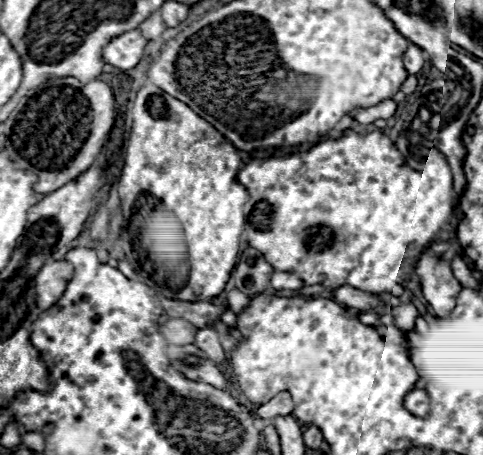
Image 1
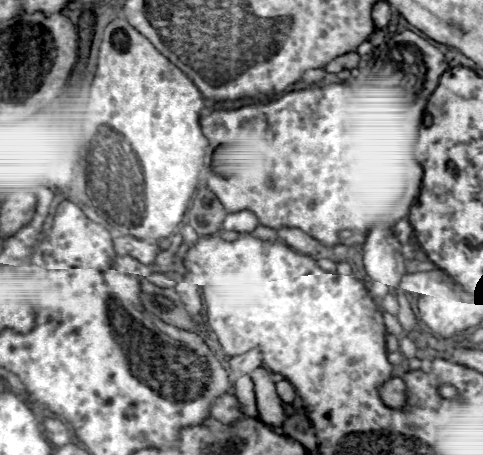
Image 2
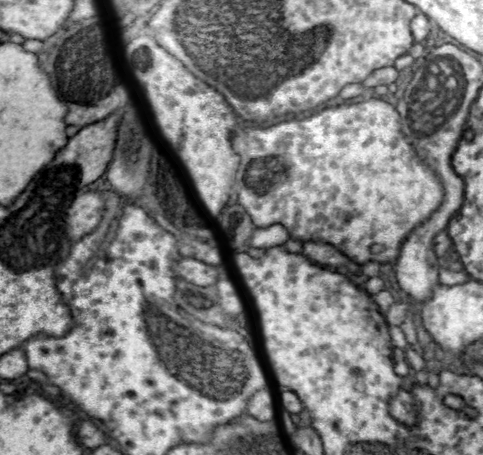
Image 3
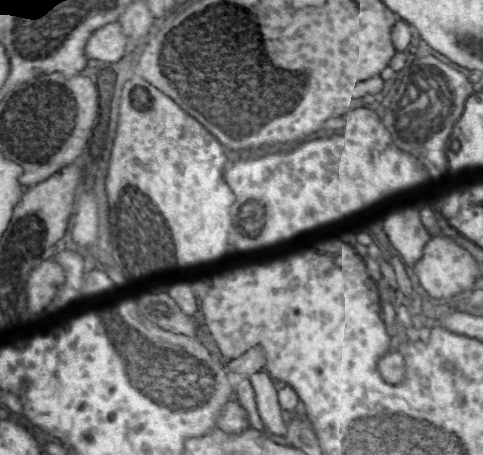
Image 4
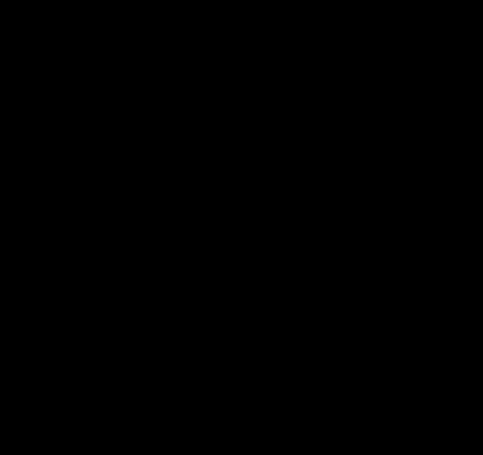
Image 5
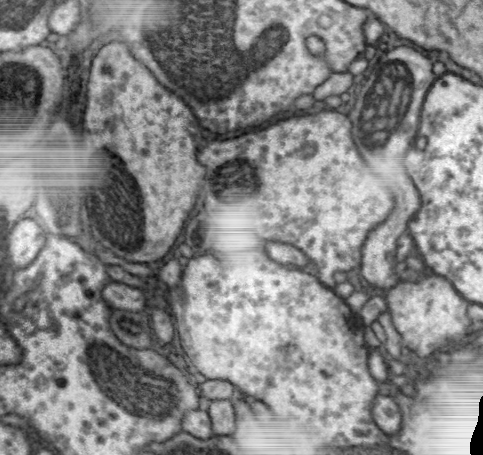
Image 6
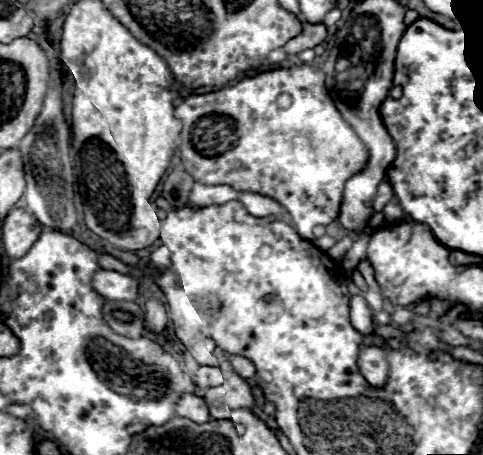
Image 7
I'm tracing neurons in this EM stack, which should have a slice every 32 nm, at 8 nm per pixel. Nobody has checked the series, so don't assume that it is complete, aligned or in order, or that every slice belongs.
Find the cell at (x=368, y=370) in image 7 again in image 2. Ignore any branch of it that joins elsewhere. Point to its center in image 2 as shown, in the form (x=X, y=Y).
(x=393, y=393)

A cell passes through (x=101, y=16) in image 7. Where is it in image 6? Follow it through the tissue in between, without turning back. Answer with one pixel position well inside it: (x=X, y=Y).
(x=141, y=145)

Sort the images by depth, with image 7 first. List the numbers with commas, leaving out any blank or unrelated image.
7, 6, 3, 2, 4, 1

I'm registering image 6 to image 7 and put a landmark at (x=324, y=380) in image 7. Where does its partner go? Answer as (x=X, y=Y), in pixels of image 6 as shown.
(x=340, y=430)

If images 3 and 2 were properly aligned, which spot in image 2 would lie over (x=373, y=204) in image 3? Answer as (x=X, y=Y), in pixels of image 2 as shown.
(x=335, y=190)

